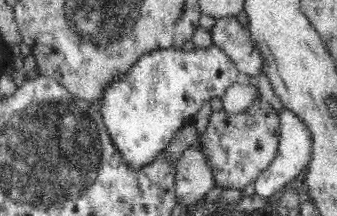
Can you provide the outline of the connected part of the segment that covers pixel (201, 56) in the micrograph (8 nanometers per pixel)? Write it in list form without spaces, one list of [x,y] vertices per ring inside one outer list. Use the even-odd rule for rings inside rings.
[[[216,45],[210,48],[196,48],[194,52],[188,52],[180,47],[161,47],[142,54],[136,62],[125,71],[124,78],[118,78],[116,82],[110,82],[104,88],[98,108],[101,118],[115,147],[123,155],[124,162],[128,166],[142,167],[156,158],[162,148],[168,146],[168,142],[174,138],[174,134],[188,122],[190,116],[194,116],[200,106],[214,98],[222,96],[226,88],[242,79],[232,58]]]

